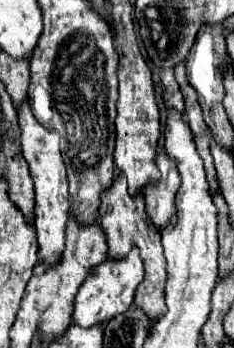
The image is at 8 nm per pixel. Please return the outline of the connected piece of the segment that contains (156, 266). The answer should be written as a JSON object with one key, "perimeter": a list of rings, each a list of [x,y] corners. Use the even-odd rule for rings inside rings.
{"perimeter":[[[121,174],[113,180],[113,186],[101,194],[101,206],[99,206],[99,218],[101,218],[101,228],[105,230],[107,236],[107,246],[109,246],[109,258],[123,258],[133,246],[139,246],[141,258],[145,262],[145,278],[139,284],[135,292],[135,304],[145,310],[145,314],[155,320],[159,314],[165,312],[165,302],[163,302],[163,284],[165,284],[165,258],[163,258],[163,248],[161,248],[161,234],[153,226],[147,210],[145,210],[145,200],[143,192],[131,196],[127,192],[127,182],[121,178]]]}

